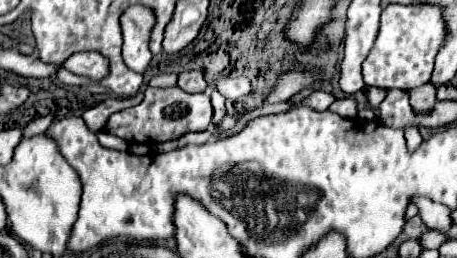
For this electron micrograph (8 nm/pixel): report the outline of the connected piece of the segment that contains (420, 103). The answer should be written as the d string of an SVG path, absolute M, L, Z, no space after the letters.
M423 84L423 86L417 86L409 92L411 96L411 104L417 112L425 112L429 108L433 108L433 102L437 102L435 98L435 86L433 84Z

